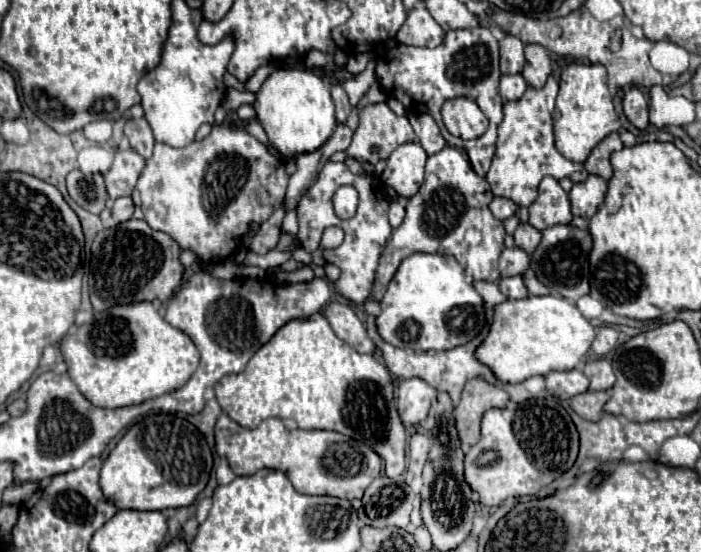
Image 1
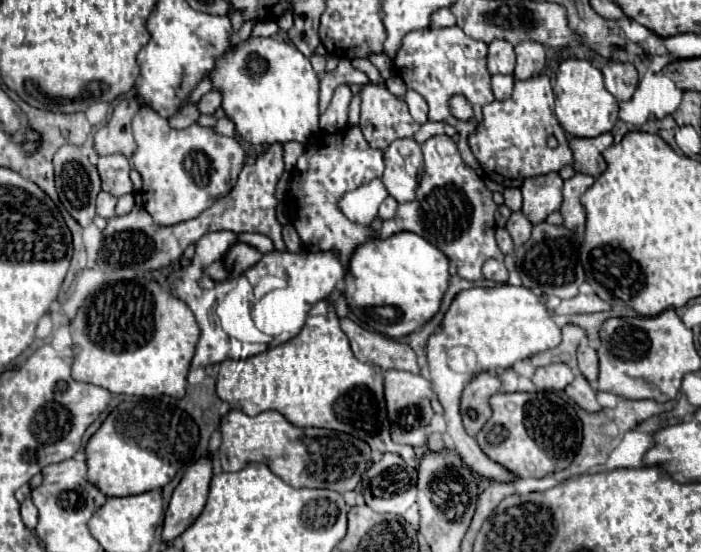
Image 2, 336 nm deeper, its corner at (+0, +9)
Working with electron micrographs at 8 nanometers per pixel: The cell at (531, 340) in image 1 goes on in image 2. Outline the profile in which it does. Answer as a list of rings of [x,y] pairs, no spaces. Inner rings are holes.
[[[507,283],[497,287],[471,287],[459,291],[453,303],[449,305],[441,325],[443,329],[427,339],[427,361],[429,361],[433,391],[439,395],[439,403],[445,409],[447,435],[453,441],[453,449],[459,453],[459,457],[463,457],[465,465],[477,475],[501,483],[513,481],[515,475],[503,465],[489,459],[477,445],[477,439],[465,433],[459,415],[461,391],[475,375],[483,371],[493,373],[497,367],[507,369],[515,361],[557,347],[561,341],[561,329],[553,323],[551,313],[539,301],[539,297],[533,295],[533,291],[525,287],[513,287]],[[451,349],[465,349],[465,351],[451,353]],[[459,353],[461,357],[469,355],[469,359],[459,361]]]

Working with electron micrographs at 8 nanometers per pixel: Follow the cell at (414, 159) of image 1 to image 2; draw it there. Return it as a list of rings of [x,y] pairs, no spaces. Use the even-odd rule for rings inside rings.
[[[397,139],[385,153],[385,173],[381,177],[387,193],[397,203],[407,203],[415,199],[419,187],[419,177],[423,173],[423,153],[415,139]]]

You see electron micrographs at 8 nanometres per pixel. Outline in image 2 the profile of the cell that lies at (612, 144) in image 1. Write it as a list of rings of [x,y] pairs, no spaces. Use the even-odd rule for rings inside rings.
[[[603,133],[599,137],[571,137],[569,147],[573,151],[573,169],[577,173],[585,173],[591,177],[599,177],[605,171],[605,159],[603,151],[613,143],[611,133]]]

